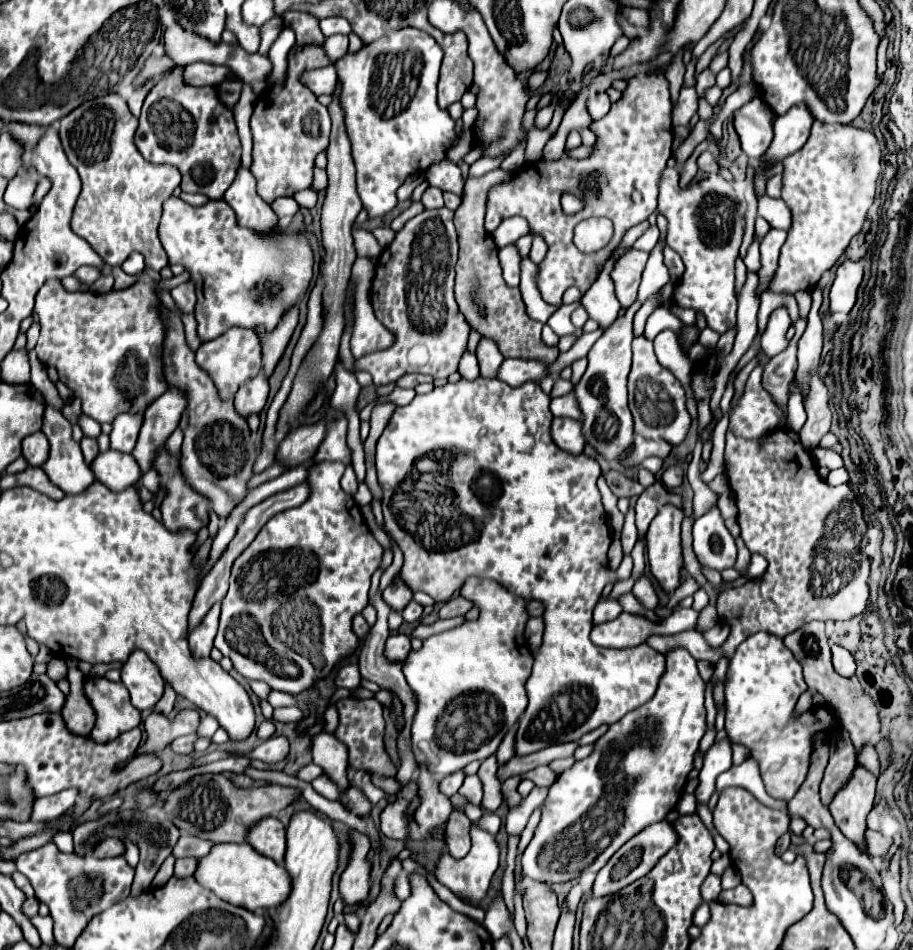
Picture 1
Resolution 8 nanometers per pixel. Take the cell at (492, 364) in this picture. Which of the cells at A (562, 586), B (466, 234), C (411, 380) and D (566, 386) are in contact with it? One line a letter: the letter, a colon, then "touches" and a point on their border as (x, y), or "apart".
A: touches (487, 378)
B: touches (496, 345)
C: apart
D: apart

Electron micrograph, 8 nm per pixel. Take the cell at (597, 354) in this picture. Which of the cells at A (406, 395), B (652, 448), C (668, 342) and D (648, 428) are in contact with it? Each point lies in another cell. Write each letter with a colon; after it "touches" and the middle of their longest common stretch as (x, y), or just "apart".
A: apart
B: touches (630, 449)
C: apart
D: touches (627, 387)

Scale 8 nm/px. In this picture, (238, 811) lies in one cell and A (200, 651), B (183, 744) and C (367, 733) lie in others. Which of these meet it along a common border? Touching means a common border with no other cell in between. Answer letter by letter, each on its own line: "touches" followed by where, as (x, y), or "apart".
A: apart
B: apart
C: apart

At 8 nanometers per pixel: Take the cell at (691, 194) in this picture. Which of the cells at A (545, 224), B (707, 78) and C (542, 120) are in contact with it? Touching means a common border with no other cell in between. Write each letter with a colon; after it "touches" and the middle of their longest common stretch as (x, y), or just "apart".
A: touches (658, 188)
B: apart
C: apart

